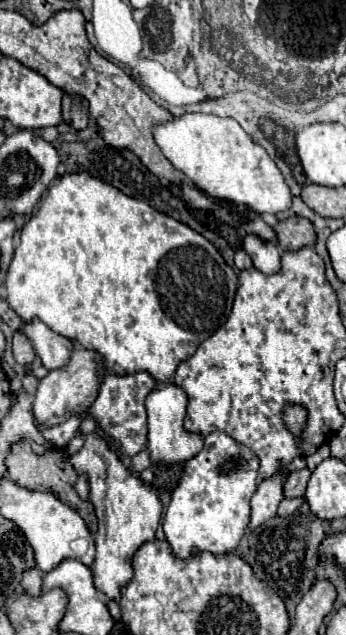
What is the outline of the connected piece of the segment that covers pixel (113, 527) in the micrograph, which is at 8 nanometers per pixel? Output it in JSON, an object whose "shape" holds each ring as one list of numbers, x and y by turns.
{"shape":[[88,434,86,436,86,444,80,452,70,454,70,462,74,464,76,472,86,474,88,484,90,484,90,500,94,504,96,510,96,518,98,518,98,532,96,532,96,560,92,566,92,574,94,574,94,586,96,590,100,590,102,594,106,594,108,600,120,600,120,590,132,580,134,576,134,568,132,568,132,556,136,554,136,550,148,542,154,540,156,528,160,524,160,516,162,516,162,504,160,498,156,494,156,490,148,484,144,484,136,474,132,474,128,470,128,466,118,458,118,454,110,448,110,444,96,436,96,434]]}

